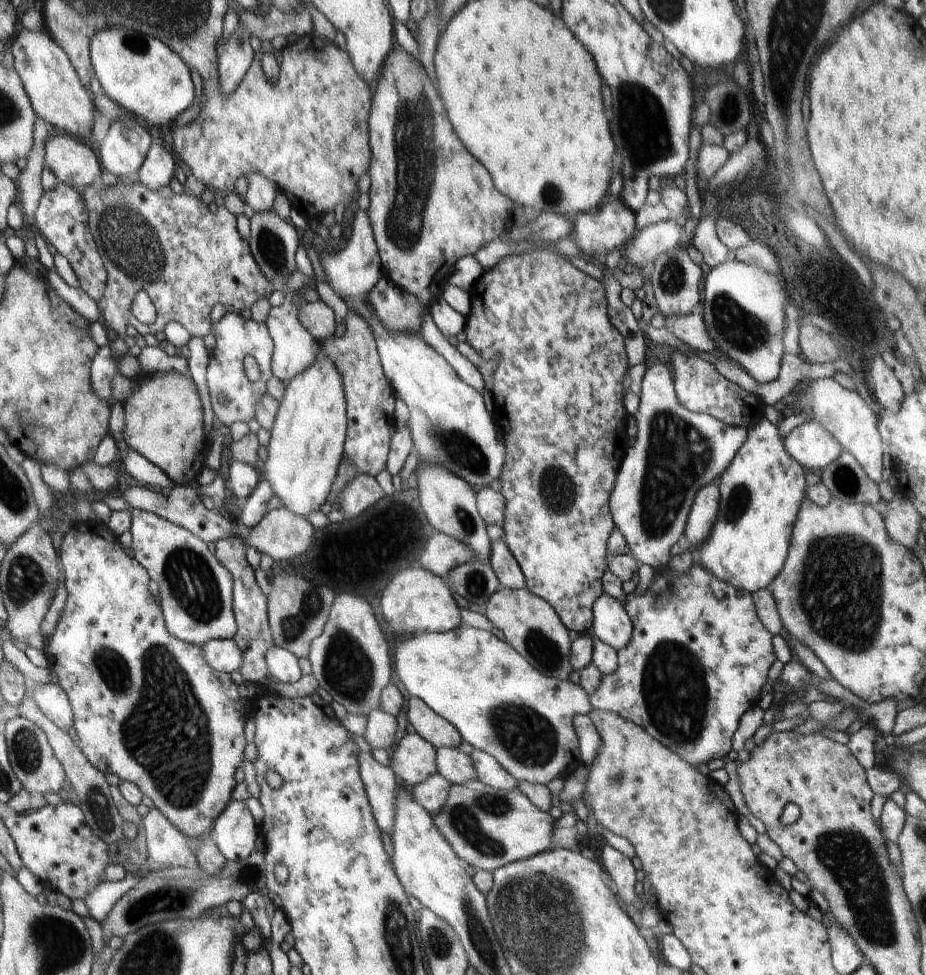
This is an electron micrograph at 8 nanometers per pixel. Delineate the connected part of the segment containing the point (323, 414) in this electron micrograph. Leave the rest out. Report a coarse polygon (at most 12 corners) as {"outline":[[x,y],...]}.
{"outline":[[320,342],[285,388],[264,477],[292,515],[329,500],[347,407]]}

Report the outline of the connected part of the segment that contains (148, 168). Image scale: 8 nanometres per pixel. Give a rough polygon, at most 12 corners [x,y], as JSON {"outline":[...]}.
{"outline":[[152,141],[138,172],[154,191],[169,186],[177,168]]}

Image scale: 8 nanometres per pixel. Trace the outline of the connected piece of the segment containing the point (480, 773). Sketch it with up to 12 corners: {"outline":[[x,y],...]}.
{"outline":[[474,748],[469,758],[477,781],[502,791],[518,781],[494,756]]}

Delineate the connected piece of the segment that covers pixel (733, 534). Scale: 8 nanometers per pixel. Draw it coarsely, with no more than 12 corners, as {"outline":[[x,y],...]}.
{"outline":[[765,416],[716,480],[692,551],[742,592],[770,587],[807,497]]}

